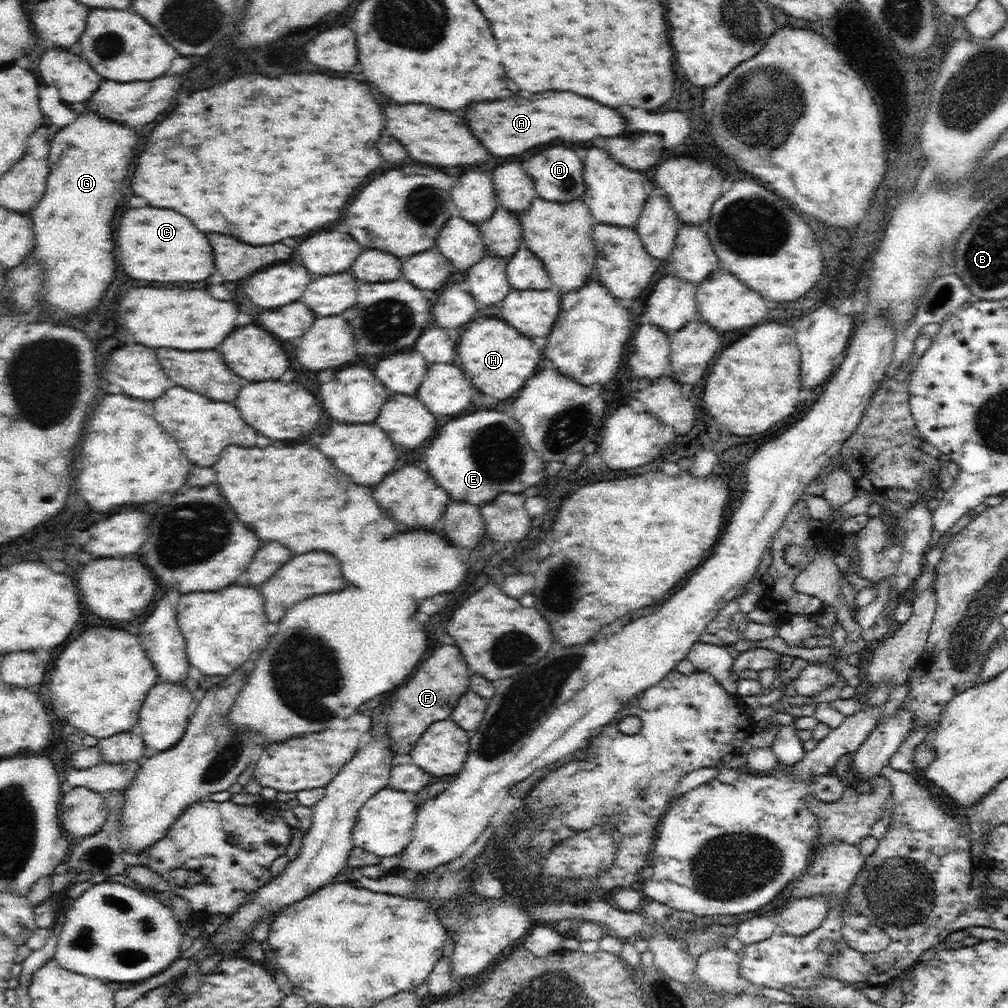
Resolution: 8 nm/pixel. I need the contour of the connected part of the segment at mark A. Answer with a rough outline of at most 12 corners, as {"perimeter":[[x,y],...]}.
{"perimeter":[[572,92],[468,104],[494,156],[620,136],[626,120]]}

